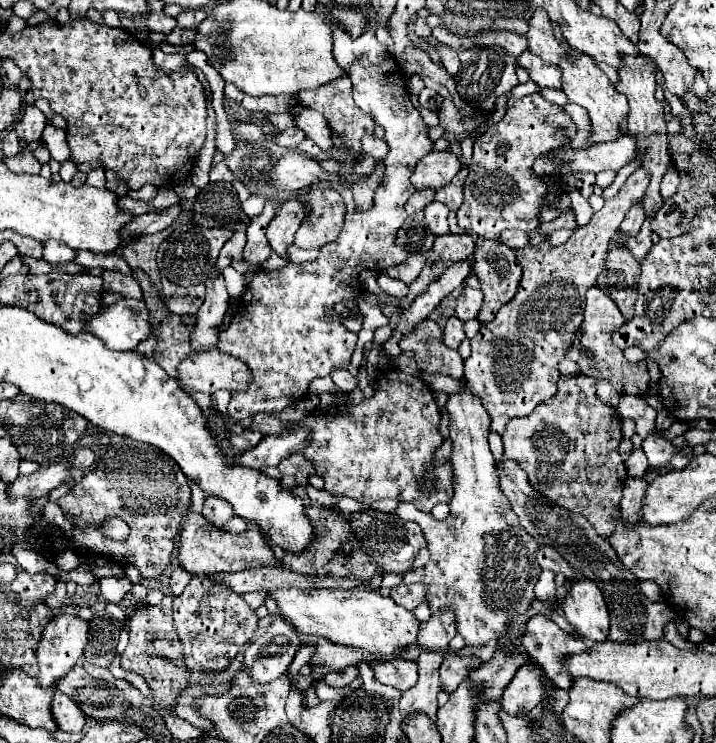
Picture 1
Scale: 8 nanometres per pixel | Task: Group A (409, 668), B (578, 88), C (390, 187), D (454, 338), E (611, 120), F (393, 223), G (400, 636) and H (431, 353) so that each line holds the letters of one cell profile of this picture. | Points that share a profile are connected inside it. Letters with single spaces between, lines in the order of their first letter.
A
B E
C F
D
G
H

